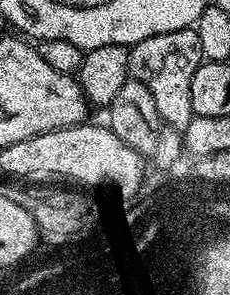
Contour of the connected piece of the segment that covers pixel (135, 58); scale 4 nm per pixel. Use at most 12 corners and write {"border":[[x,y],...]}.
{"border":[[194,27],[129,48],[130,78],[165,126],[195,118],[192,73],[204,62]]}

